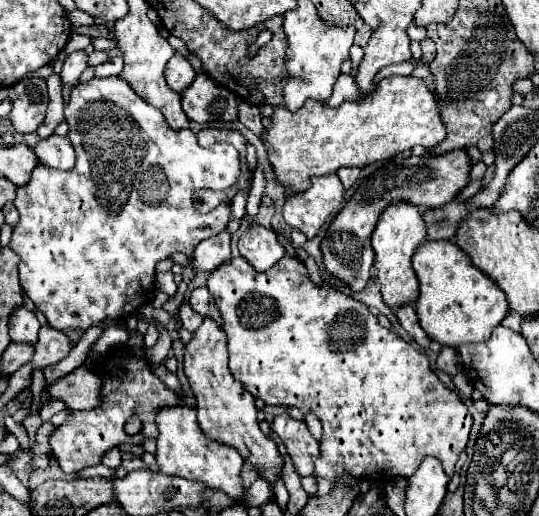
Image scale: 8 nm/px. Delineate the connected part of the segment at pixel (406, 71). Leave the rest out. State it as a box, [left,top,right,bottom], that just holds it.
[377,62,415,82]

